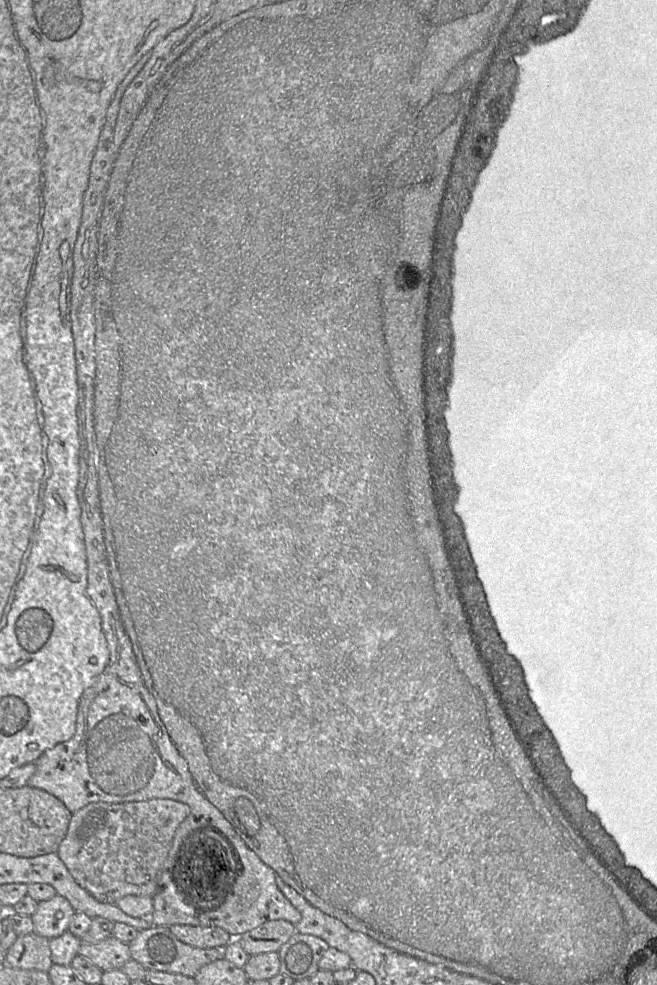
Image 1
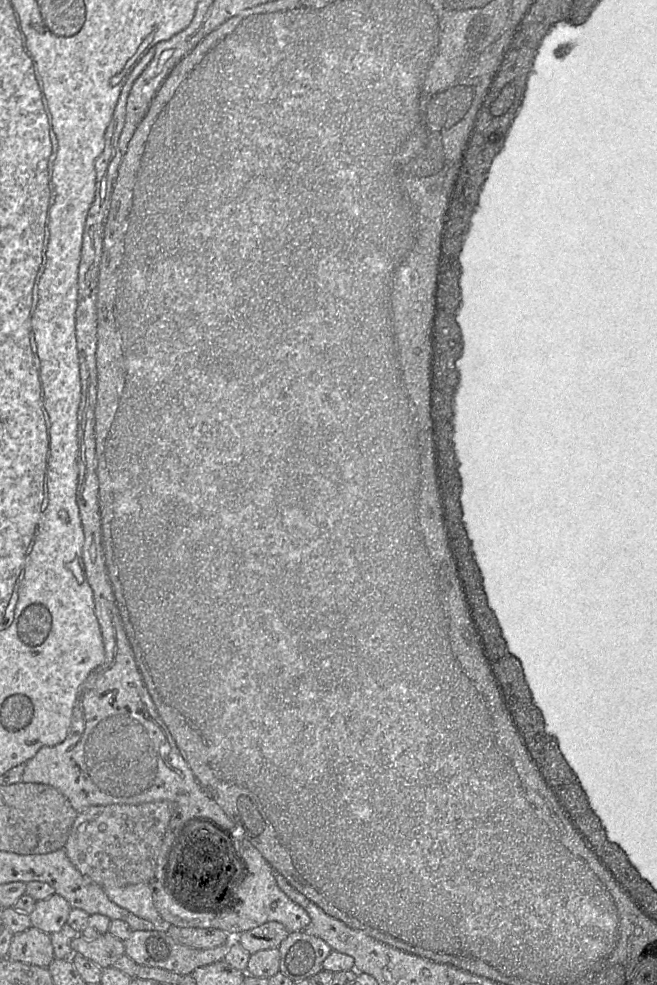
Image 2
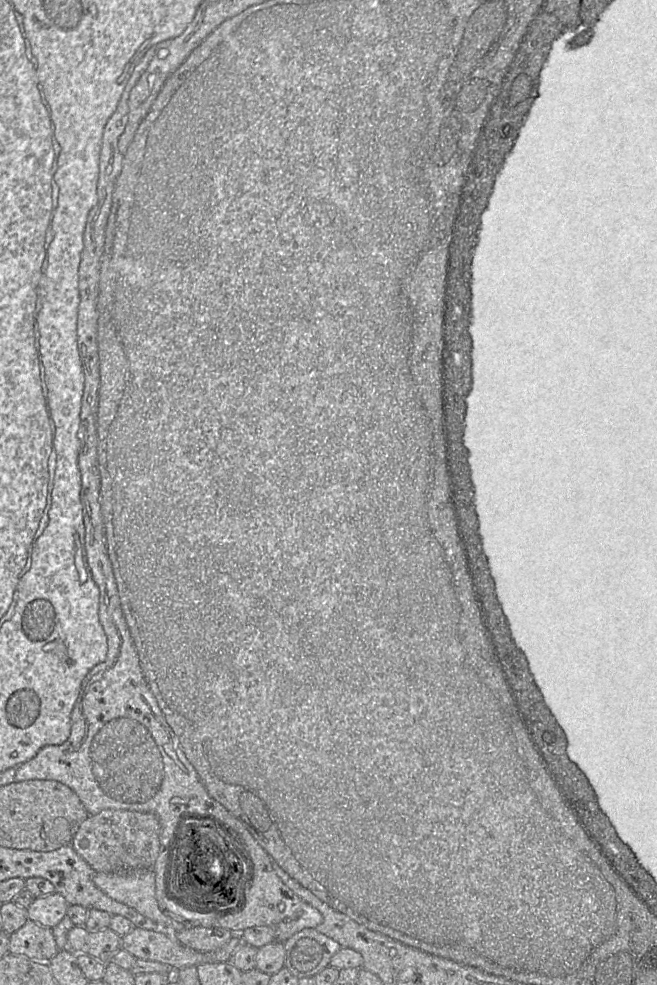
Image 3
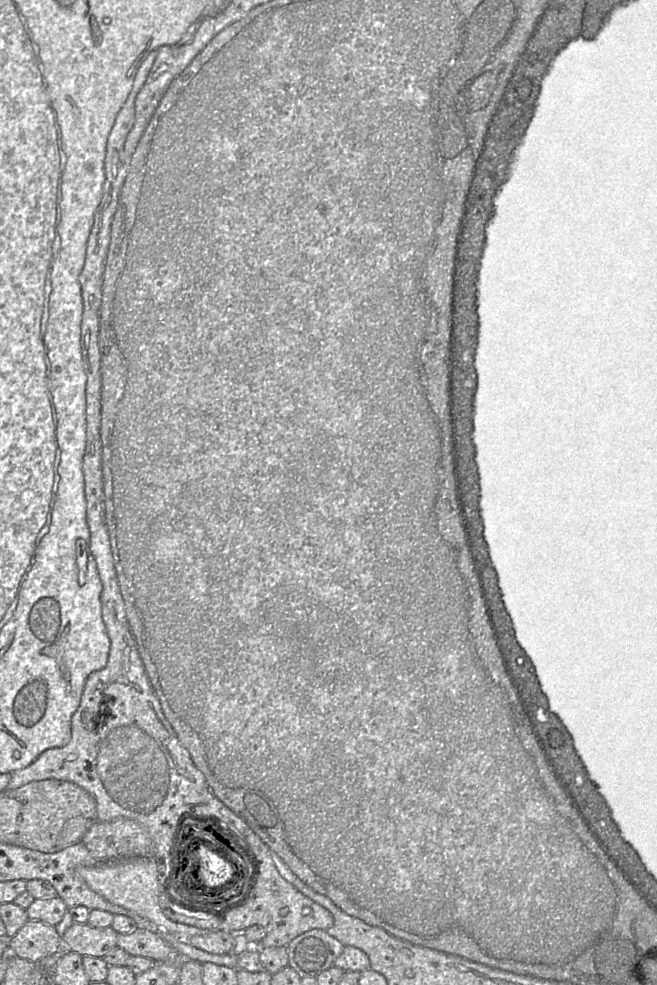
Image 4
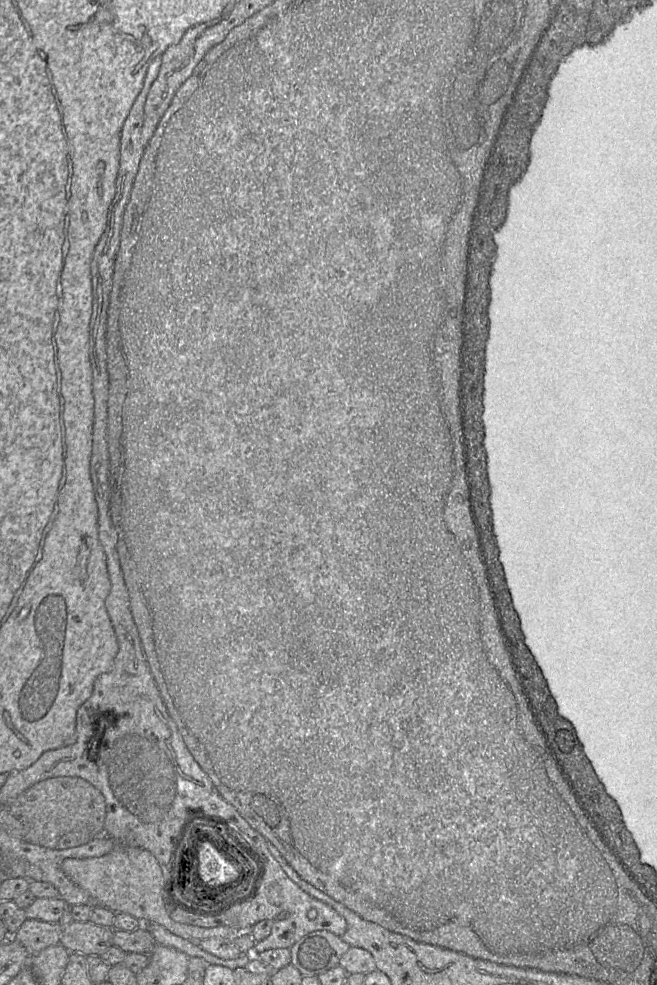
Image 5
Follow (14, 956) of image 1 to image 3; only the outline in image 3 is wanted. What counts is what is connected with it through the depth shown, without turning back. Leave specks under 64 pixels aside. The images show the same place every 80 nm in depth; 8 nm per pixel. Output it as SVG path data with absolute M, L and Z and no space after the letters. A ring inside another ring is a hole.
M28 920L19 930L9 935L9 953L28 959L49 963L59 952L52 929Z

